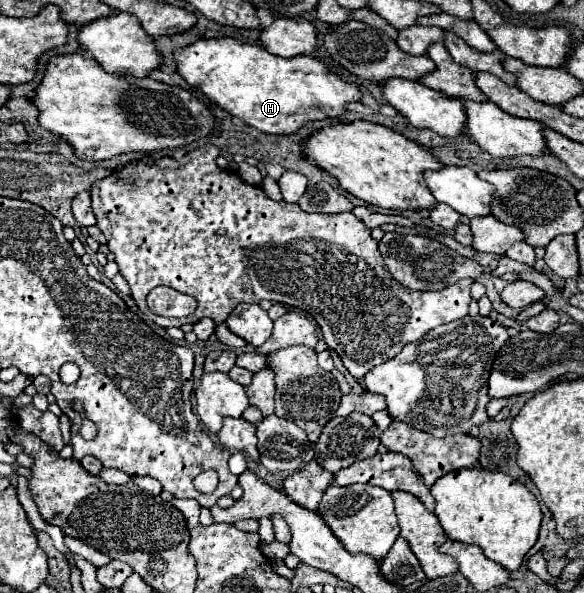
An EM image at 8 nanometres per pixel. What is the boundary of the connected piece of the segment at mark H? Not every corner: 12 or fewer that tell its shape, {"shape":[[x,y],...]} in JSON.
{"shape":[[231,37],[175,49],[179,75],[263,133],[361,99],[313,57]]}

